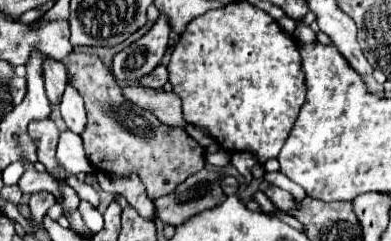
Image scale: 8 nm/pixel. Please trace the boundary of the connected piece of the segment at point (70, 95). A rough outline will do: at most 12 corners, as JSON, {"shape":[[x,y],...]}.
{"shape":[[66,84],[60,112],[66,126],[80,134],[86,124],[82,96]]}

